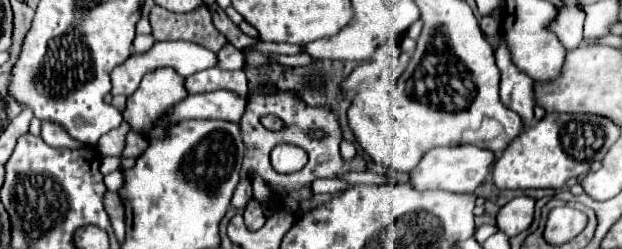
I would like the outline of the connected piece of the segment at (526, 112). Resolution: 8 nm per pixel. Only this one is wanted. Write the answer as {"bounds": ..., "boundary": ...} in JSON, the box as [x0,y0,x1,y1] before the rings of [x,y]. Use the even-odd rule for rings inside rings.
{"bounds":[495,41,533,129],"boundary":[[[501,41],[495,51],[497,67],[501,69],[501,103],[515,113],[519,113],[521,121],[525,121],[525,129],[533,123],[533,79],[521,73],[513,63],[507,51],[505,41]]]}

